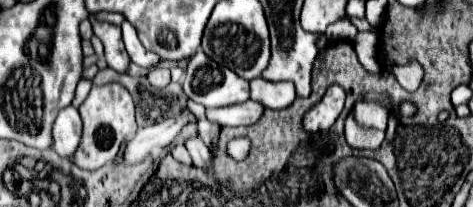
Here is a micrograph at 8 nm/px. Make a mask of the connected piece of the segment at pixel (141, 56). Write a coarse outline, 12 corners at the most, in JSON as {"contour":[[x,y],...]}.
{"contour":[[122,23],[126,51],[130,61],[144,69],[160,63],[156,53],[142,47],[136,29]]}

